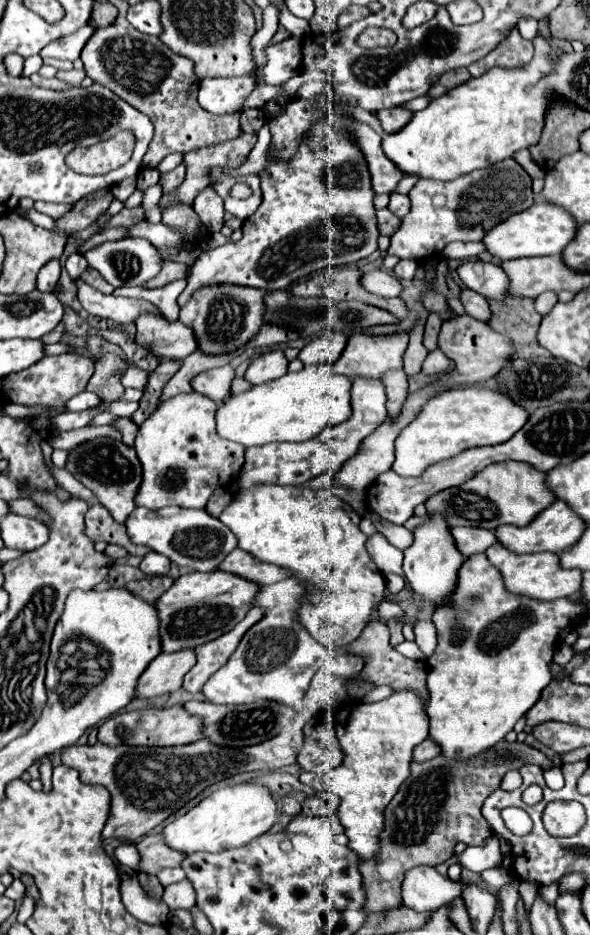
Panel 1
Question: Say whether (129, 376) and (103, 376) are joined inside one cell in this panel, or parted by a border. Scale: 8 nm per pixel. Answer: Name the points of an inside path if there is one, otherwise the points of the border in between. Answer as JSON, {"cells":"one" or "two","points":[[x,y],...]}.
{"cells":"two","points":[[119,373],[120,381],[122,382],[122,385],[125,388]]}

